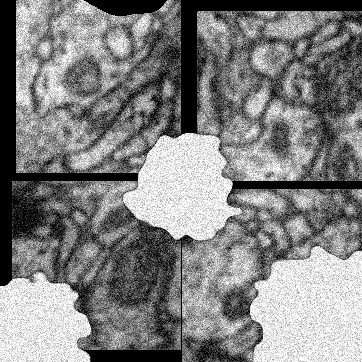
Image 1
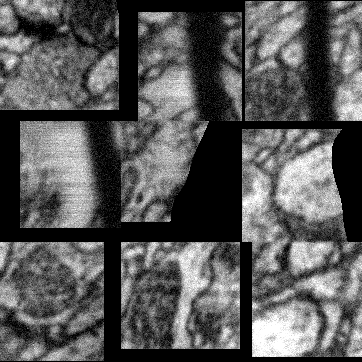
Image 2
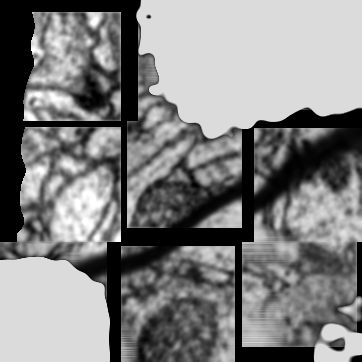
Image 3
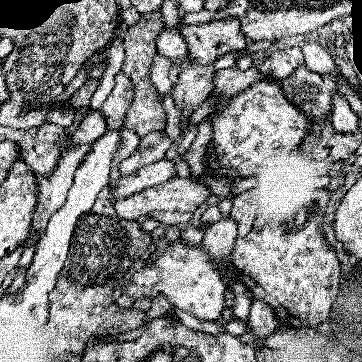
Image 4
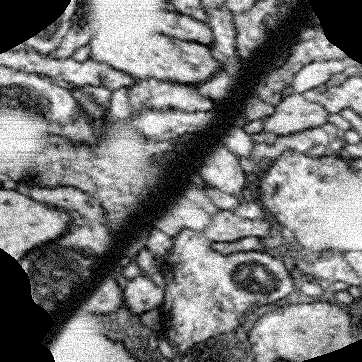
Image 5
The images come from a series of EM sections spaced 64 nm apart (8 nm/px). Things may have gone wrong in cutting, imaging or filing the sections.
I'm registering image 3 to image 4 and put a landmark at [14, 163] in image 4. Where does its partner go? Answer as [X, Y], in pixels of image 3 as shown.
[110, 151]

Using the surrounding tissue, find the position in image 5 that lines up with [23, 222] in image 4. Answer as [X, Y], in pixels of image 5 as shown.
[143, 66]

